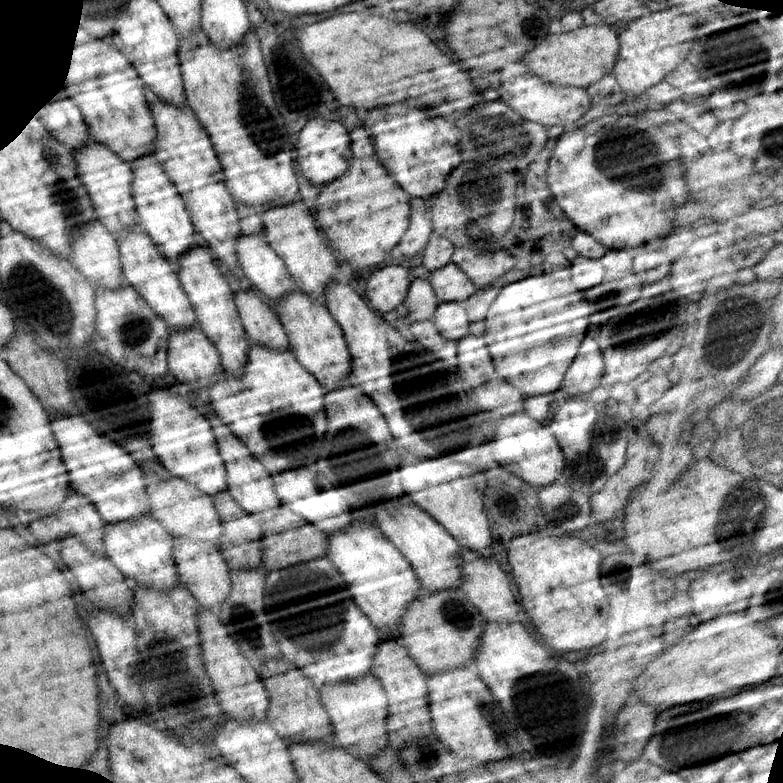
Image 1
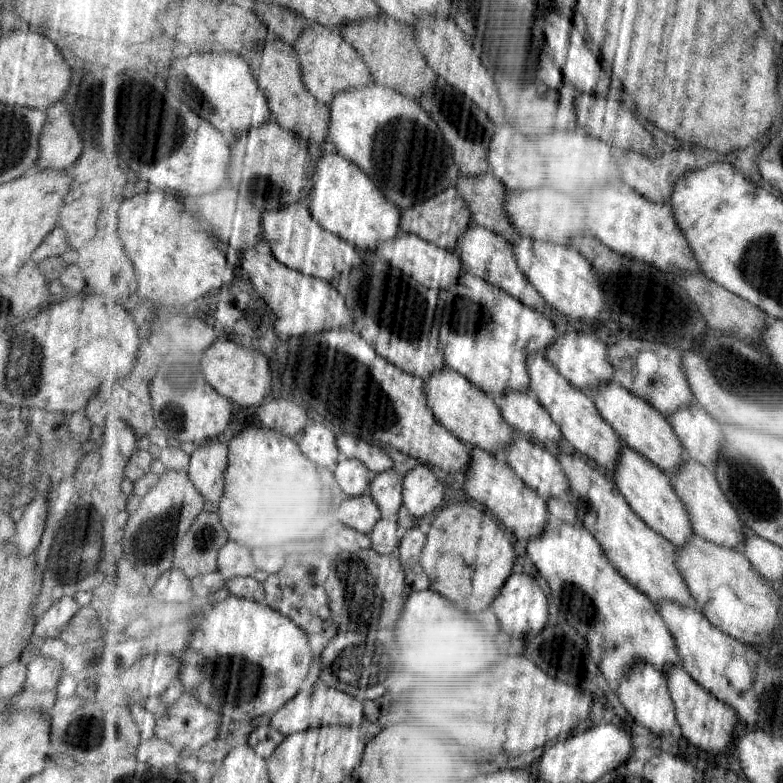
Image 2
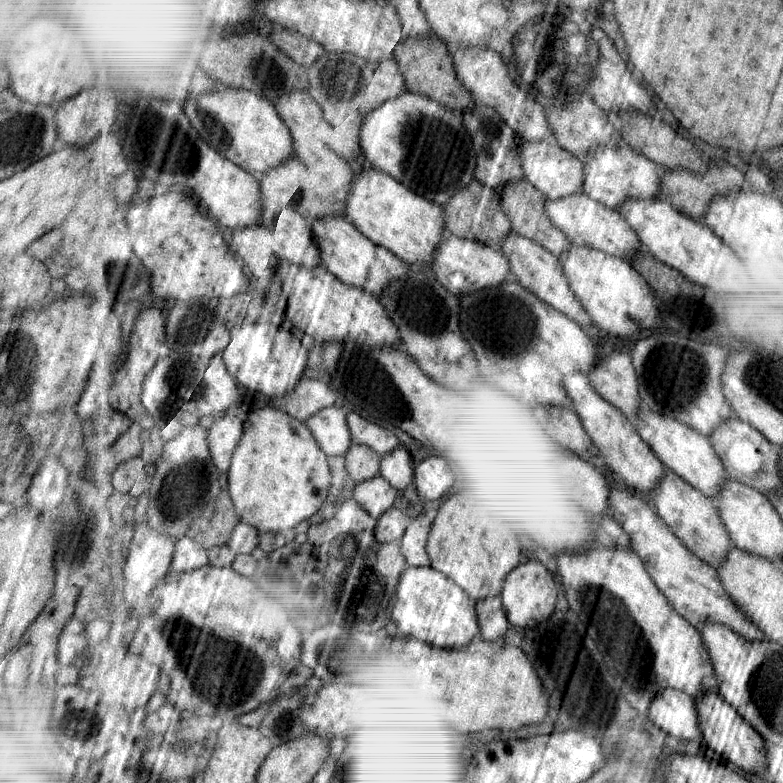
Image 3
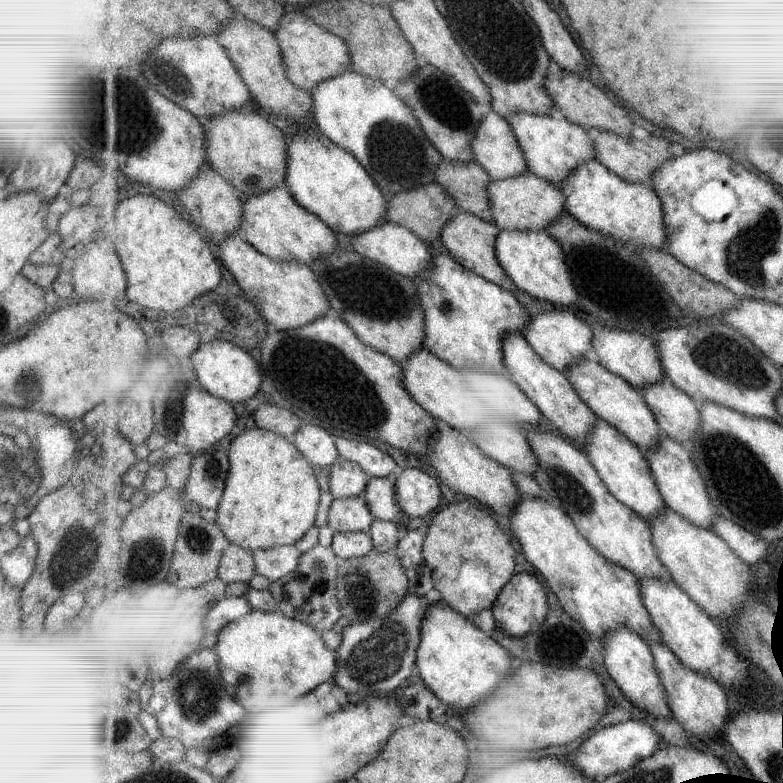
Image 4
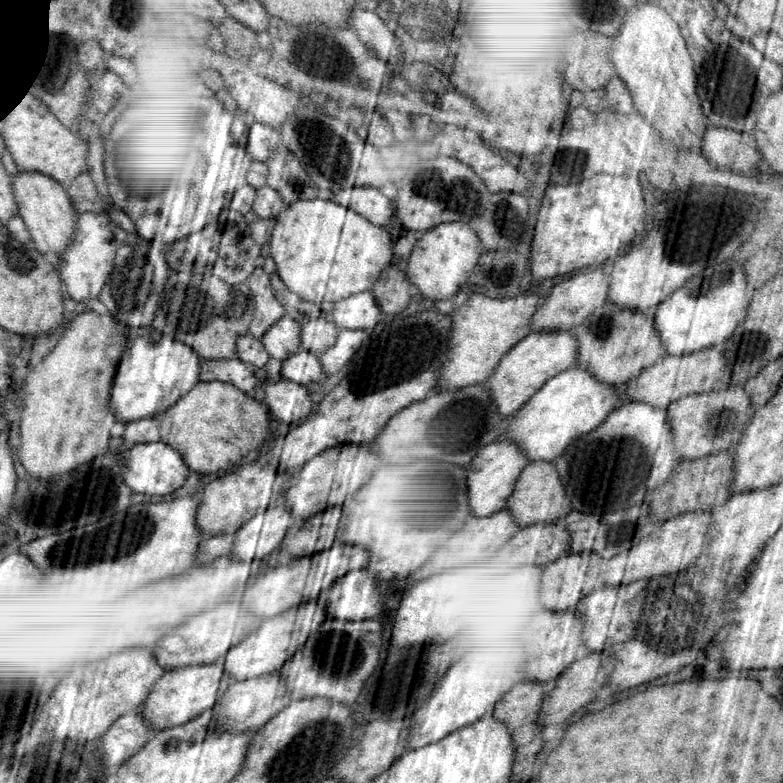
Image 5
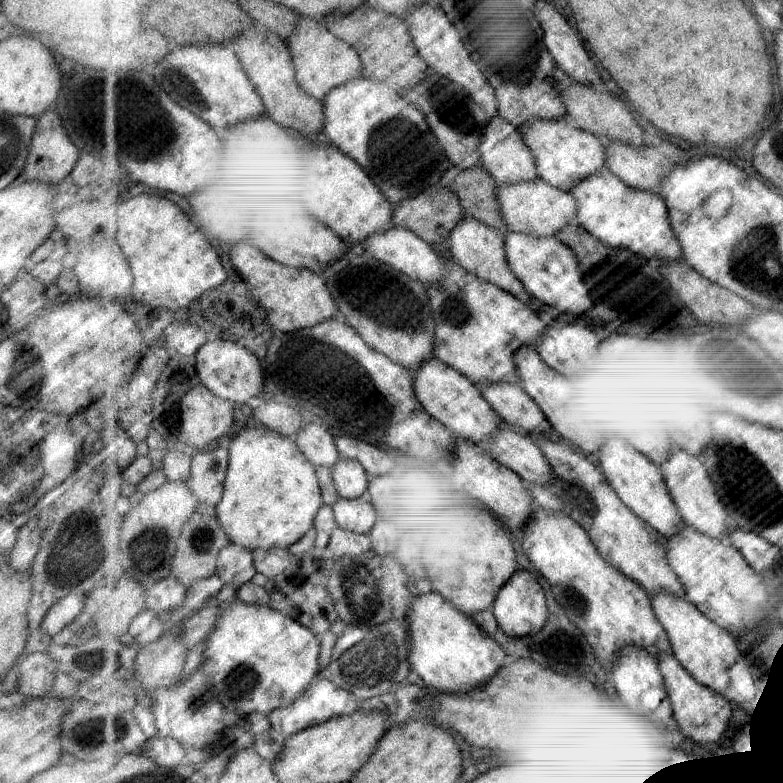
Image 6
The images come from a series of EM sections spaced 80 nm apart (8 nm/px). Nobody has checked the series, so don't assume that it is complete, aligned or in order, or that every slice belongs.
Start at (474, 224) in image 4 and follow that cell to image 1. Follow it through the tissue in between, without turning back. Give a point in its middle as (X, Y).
(248, 482)

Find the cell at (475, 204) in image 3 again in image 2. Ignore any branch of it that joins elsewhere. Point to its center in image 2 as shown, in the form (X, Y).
(443, 220)

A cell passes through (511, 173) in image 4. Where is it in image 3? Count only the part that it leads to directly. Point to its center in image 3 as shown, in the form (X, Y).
(560, 174)

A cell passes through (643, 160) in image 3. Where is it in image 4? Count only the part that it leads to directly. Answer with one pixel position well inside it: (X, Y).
(554, 149)

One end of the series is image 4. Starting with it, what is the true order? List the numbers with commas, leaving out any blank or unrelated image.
4, 6, 2, 1, 5, 3

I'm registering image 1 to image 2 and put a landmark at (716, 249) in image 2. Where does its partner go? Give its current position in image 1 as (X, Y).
(41, 443)

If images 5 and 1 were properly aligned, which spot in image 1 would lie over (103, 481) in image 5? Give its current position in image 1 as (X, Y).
(314, 100)

